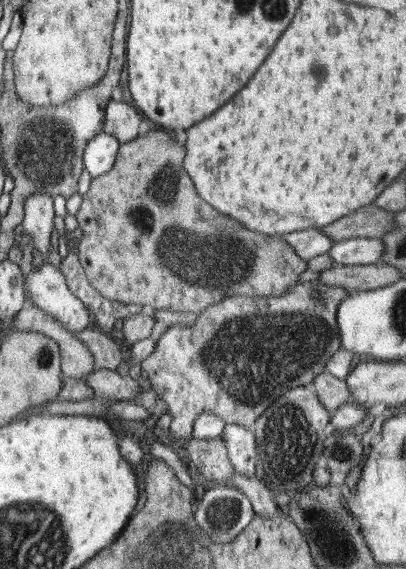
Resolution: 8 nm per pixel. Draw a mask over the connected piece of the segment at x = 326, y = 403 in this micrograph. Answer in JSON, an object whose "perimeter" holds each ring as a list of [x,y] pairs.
{"perimeter":[[[326,370],[314,377],[313,384],[317,398],[330,415],[353,398],[347,382],[336,378]]]}

